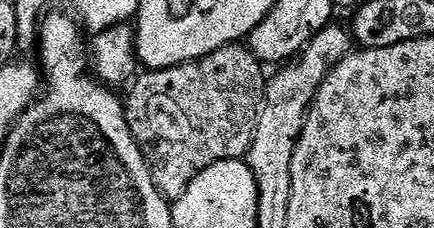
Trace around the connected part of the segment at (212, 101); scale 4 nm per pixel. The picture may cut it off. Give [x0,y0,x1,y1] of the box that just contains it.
[123,43,266,203]

